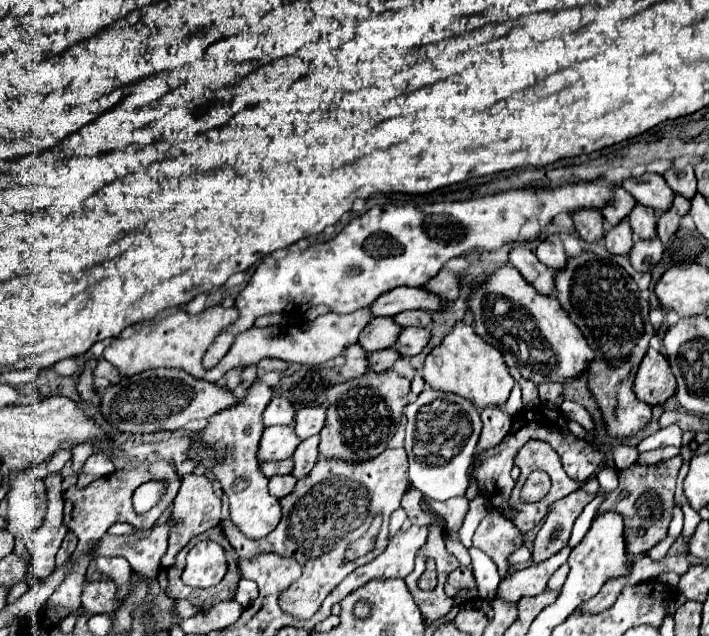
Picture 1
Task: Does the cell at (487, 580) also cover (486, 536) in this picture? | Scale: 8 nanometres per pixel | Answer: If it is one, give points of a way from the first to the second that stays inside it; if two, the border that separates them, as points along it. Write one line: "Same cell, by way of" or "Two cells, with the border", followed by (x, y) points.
Two cells, with the border (473, 546), (484, 551), (496, 563), (502, 579)

